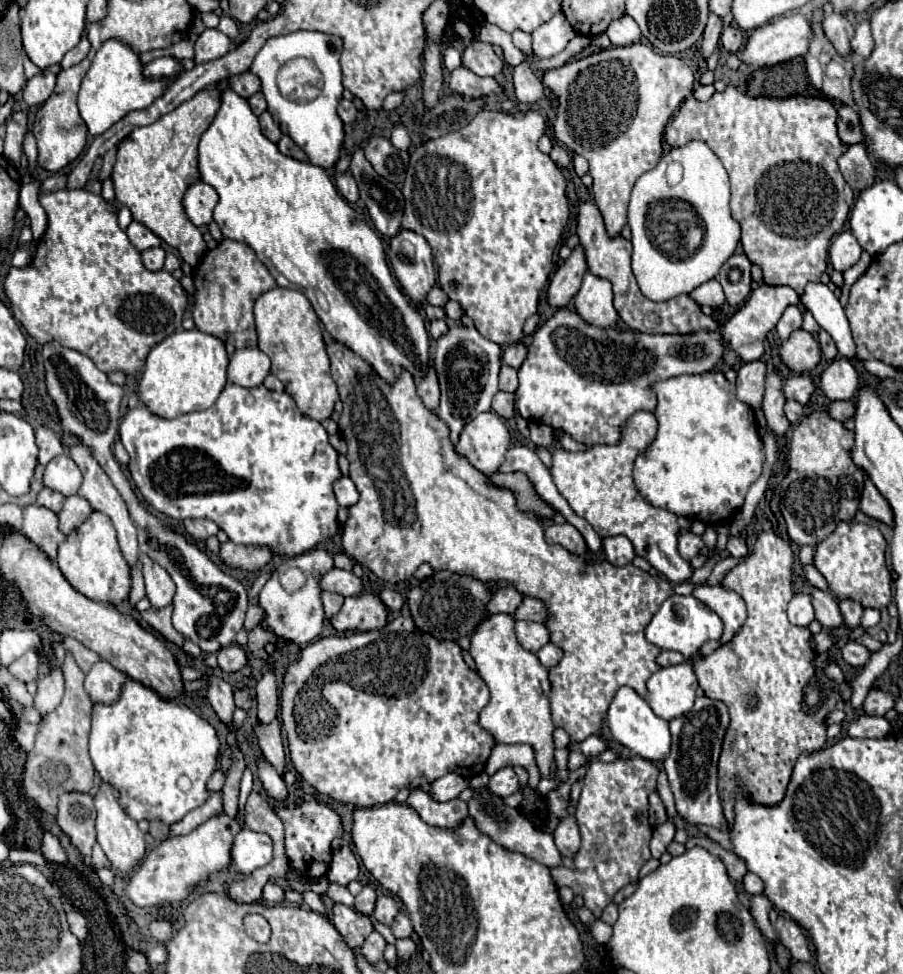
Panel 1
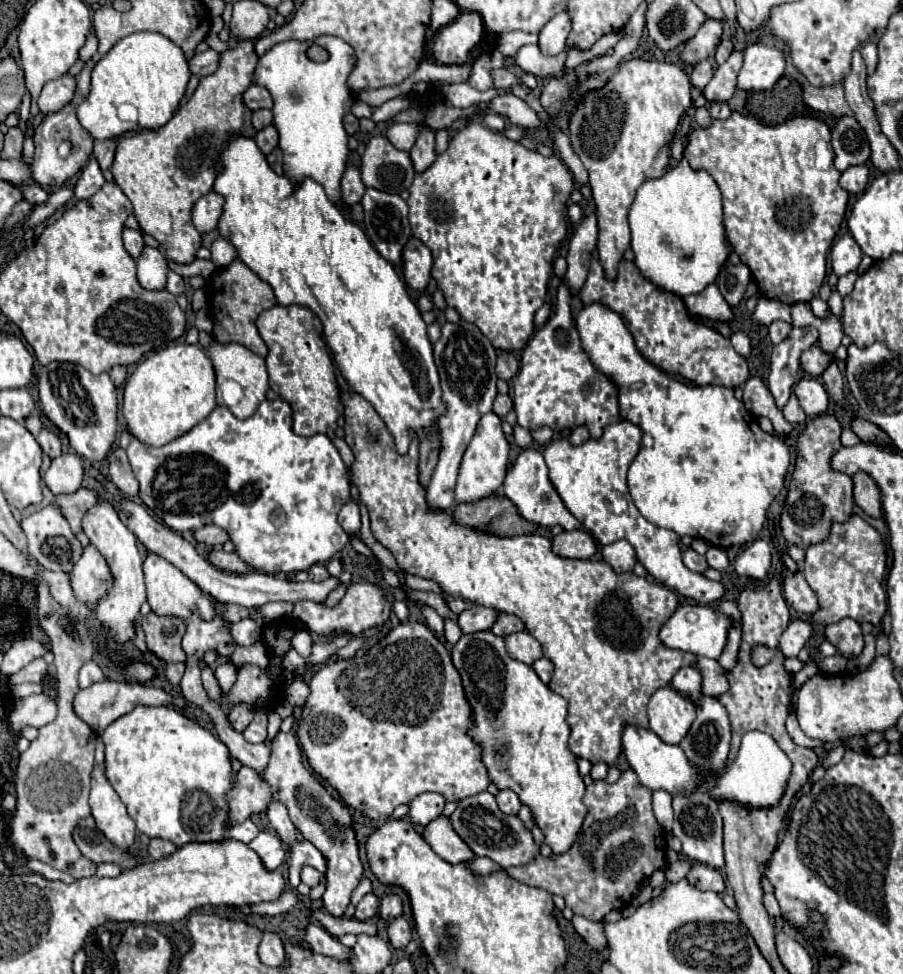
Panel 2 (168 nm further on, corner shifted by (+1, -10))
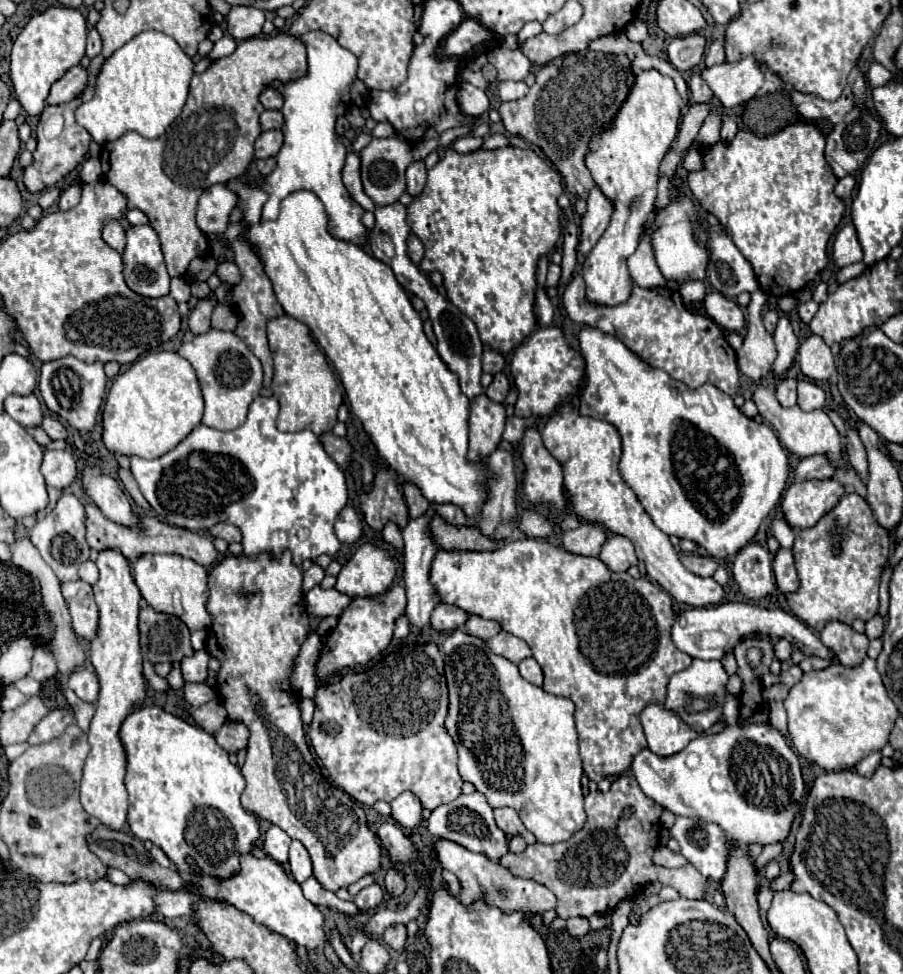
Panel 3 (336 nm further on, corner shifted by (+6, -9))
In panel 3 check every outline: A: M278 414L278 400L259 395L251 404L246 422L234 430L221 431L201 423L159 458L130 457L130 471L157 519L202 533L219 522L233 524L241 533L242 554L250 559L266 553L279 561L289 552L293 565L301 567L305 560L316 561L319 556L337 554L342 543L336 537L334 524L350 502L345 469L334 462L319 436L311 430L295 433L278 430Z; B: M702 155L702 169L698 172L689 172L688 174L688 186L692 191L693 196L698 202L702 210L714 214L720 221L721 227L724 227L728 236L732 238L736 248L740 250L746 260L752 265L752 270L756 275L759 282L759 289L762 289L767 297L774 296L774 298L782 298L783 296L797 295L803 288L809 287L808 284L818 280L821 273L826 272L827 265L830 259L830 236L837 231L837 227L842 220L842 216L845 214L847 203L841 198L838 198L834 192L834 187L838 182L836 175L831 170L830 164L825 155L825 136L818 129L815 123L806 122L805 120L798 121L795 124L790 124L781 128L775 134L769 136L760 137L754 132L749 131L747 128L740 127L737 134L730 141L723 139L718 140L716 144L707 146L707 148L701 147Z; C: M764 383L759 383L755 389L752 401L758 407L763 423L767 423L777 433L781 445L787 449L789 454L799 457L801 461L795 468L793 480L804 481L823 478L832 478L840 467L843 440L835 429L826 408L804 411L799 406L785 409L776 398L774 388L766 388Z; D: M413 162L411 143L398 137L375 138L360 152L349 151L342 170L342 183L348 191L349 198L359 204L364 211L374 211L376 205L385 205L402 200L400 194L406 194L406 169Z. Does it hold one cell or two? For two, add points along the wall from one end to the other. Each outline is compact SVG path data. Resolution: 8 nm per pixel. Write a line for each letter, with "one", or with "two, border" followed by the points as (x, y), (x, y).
A: one
B: one
C: two, border (801, 459), (804, 456), (824, 453), (837, 467)
D: two, border (359, 154), (360, 181), (363, 191), (377, 204)

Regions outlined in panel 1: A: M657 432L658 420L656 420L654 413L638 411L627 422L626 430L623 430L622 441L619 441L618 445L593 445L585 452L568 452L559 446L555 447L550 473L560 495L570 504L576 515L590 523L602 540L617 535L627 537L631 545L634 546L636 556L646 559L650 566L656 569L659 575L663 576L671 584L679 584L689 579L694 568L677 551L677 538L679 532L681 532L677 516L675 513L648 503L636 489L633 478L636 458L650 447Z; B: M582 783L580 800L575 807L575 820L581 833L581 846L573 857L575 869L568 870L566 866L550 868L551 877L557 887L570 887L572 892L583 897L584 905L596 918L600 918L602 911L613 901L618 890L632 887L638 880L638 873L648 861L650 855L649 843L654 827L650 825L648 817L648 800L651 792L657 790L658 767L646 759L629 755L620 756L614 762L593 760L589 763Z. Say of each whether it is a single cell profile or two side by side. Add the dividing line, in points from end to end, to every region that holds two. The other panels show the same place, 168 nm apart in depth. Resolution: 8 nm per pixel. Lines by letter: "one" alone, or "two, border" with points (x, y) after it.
A: one
B: one

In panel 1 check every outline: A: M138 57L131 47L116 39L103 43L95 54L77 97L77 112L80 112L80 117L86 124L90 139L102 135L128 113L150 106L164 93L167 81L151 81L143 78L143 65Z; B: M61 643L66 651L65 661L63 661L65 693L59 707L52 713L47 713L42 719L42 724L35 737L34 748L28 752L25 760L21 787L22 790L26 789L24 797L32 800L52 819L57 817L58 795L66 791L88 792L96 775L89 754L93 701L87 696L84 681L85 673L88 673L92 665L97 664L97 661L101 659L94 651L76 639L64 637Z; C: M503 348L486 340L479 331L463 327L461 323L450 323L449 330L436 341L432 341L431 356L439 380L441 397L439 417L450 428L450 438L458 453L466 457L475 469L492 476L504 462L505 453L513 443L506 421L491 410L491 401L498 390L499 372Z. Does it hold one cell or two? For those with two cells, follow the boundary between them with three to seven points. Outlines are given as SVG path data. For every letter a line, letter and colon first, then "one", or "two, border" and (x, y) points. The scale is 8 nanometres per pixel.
A: one
B: two, border (66, 654), (68, 653), (73, 658), (84, 674)
C: two, border (490, 410), (480, 412), (474, 416), (461, 429), (456, 444)

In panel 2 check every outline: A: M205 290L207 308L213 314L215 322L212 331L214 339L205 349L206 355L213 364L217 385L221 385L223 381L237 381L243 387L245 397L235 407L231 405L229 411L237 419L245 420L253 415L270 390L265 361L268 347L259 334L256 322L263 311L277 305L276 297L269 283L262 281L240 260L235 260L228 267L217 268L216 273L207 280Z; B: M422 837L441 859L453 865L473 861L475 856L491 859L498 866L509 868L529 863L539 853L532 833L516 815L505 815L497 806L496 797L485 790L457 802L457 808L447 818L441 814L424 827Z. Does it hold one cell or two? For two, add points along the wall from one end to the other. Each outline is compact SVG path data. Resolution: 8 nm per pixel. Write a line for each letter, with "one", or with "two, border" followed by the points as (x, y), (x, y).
A: two, border (214, 339), (219, 342), (239, 342), (264, 358)
B: two, border (448, 817), (454, 832), (476, 855)

